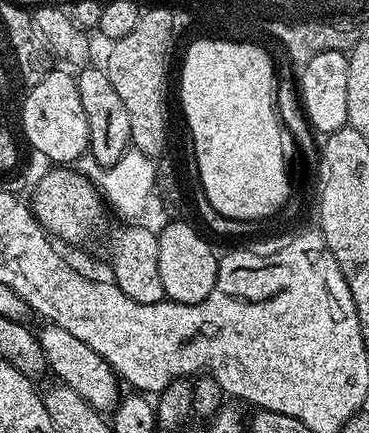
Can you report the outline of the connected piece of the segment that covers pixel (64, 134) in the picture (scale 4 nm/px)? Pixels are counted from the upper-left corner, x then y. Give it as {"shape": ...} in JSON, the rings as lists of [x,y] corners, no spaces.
{"shape":[[[52,69],[35,87],[25,91],[26,99],[22,102],[22,134],[30,141],[31,148],[36,153],[43,154],[50,164],[74,164],[90,148],[88,116],[84,116],[77,77],[69,69],[61,69]]]}

